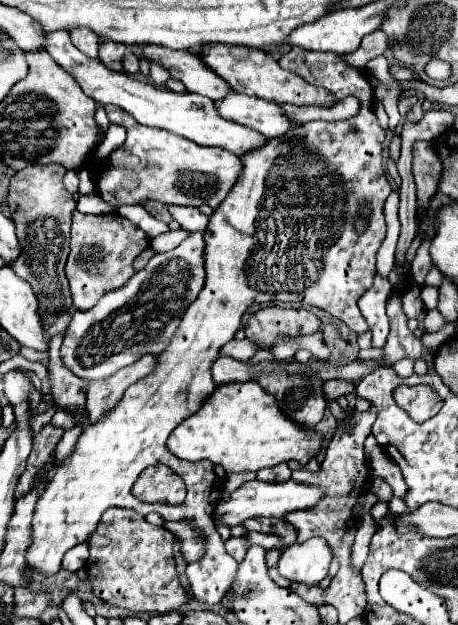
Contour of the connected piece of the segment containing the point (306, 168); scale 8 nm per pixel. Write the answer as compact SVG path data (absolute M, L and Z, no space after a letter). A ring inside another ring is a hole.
M294 47L292 51L282 55L280 65L292 73L298 73L314 87L324 87L328 91L334 91L336 101L348 95L356 95L360 99L360 113L358 117L338 123L310 121L306 125L296 127L296 131L292 131L288 139L270 139L268 147L254 151L254 155L248 157L244 155L242 159L244 171L240 175L240 183L236 183L236 187L232 187L224 203L216 207L214 215L210 217L208 231L204 233L204 241L206 241L204 257L208 271L204 291L184 313L174 337L170 339L170 345L156 355L154 371L138 379L134 385L130 385L112 411L102 415L96 423L88 423L84 427L80 439L76 441L76 449L68 459L60 463L56 475L50 479L50 483L46 485L46 489L42 491L36 503L36 511L32 517L32 535L30 535L32 539L26 551L26 565L38 573L44 575L58 573L64 553L84 543L90 537L90 533L96 531L96 525L106 509L124 507L124 509L134 509L140 515L148 515L150 511L156 511L166 521L188 521L204 537L206 553L202 559L188 565L186 575L194 599L210 605L220 603L224 593L232 585L232 577L236 577L238 563L226 553L216 527L212 527L212 507L216 507L218 497L222 493L216 467L214 463L208 461L188 463L188 461L174 461L174 457L172 461L168 461L166 459L170 457L166 455L168 435L176 425L180 425L184 419L194 415L200 409L200 405L214 393L216 383L212 379L210 369L214 361L220 357L220 347L224 347L228 341L234 339L236 331L240 329L242 315L250 305L278 303L278 301L312 305L344 321L356 333L368 331L368 323L358 311L358 299L372 287L376 275L376 251L380 249L386 237L384 201L392 193L382 157L384 129L378 125L378 119L374 115L374 89L370 85L368 73L350 67L340 59L340 55L322 53L322 51L314 53ZM360 203L368 203L368 207L372 207L372 223L368 223L368 231L364 233L358 233L352 227L352 215L356 215L356 207L360 207ZM156 463L168 465L176 475L182 477L188 489L184 503L180 505L144 503L132 497L130 489L136 477L148 465L156 465Z

